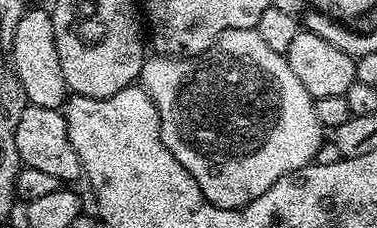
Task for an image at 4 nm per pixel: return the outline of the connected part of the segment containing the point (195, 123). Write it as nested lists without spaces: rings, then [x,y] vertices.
[[[255,28],[225,31],[204,53],[199,54],[197,59],[180,59],[166,55],[152,56],[143,62],[142,83],[147,88],[148,95],[151,96],[148,97],[150,104],[154,105],[155,110],[159,113],[161,139],[165,143],[165,147],[169,147],[173,159],[177,159],[177,163],[181,163],[181,167],[185,167],[185,171],[189,175],[193,175],[193,179],[197,183],[197,187],[201,187],[205,199],[222,209],[242,209],[243,206],[253,203],[253,199],[265,195],[265,191],[269,191],[269,187],[273,187],[273,183],[277,183],[277,179],[312,164],[318,158],[315,156],[318,155],[319,148],[323,145],[325,130],[323,124],[317,119],[315,102],[309,95],[309,91],[305,91],[305,87],[301,87],[301,79],[297,79],[297,75],[293,75],[293,67],[289,67],[286,56],[272,51]]]

